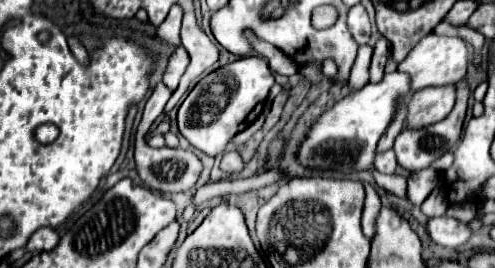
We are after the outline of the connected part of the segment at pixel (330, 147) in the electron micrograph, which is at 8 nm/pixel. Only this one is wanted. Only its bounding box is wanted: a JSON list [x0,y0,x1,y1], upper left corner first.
[299,70,411,178]

